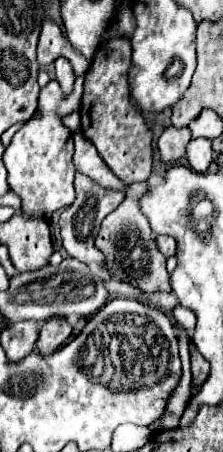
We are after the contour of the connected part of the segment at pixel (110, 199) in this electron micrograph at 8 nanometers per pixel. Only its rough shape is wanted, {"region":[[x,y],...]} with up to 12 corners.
{"region":[[75,174],[77,198],[59,216],[63,248],[105,266],[95,248],[101,220],[123,192]]}

